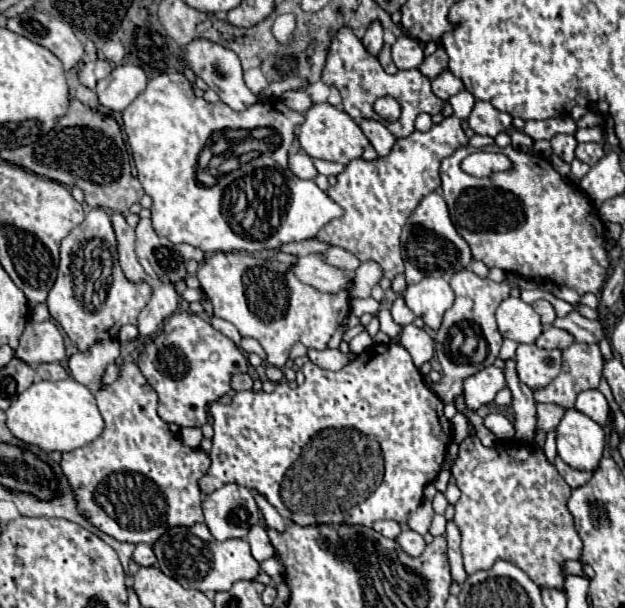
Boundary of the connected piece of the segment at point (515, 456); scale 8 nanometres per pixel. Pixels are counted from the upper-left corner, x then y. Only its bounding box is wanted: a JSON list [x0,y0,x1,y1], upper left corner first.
[452,434,582,590]

